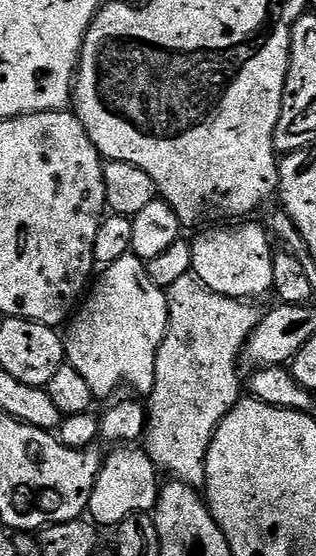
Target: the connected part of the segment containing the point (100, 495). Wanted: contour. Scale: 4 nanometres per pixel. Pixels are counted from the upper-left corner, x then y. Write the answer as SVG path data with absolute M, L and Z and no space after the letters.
M118 445L111 455L105 456L102 468L98 470L96 485L92 489L92 497L88 515L99 528L117 528L128 517L153 512L158 504L160 490L159 472L155 470L145 450L138 445Z

